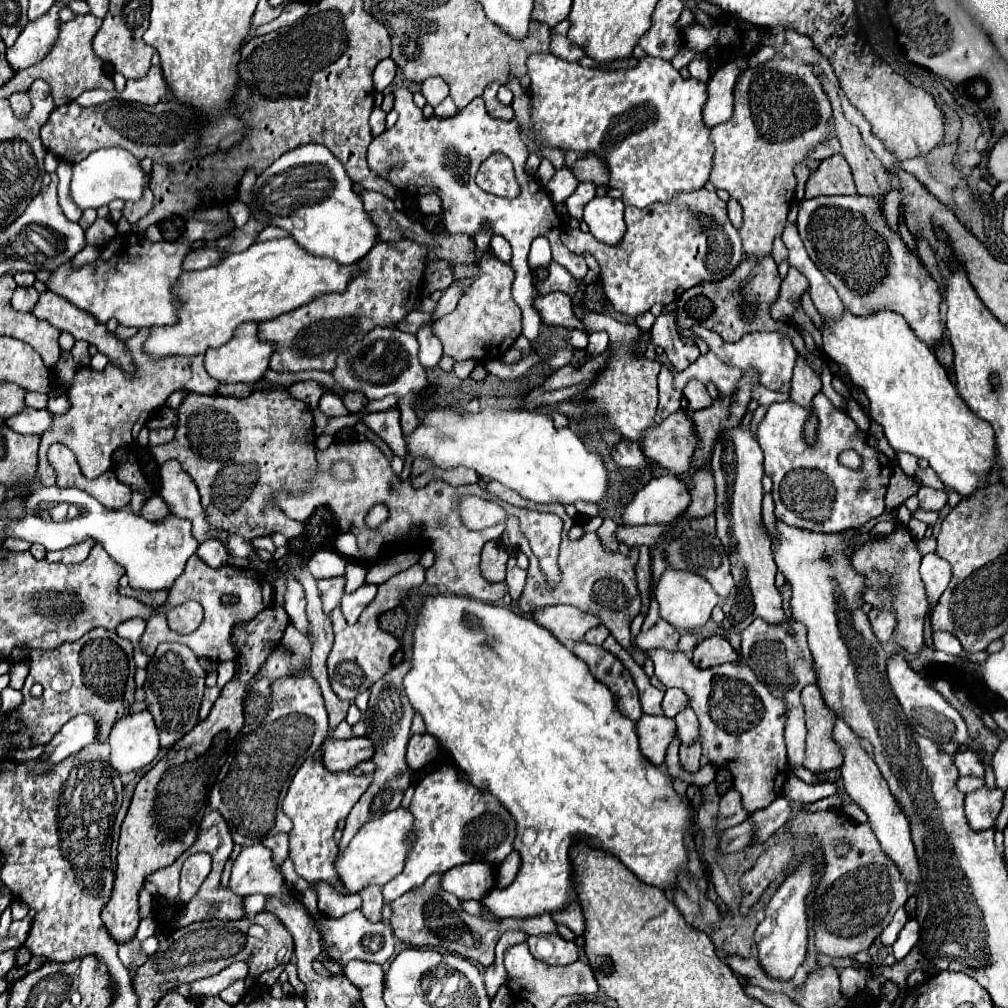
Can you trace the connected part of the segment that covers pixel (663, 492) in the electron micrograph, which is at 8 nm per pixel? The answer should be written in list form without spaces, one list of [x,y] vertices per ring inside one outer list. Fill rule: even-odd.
[[[673,475],[653,477],[623,511],[623,525],[671,523],[691,505],[687,487]]]

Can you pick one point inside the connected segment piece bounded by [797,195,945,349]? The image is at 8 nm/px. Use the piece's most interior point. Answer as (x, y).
(872, 269)

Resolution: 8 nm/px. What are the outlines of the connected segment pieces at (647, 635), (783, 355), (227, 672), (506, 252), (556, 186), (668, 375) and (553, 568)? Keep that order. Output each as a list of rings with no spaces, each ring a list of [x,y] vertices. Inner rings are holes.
[[[659,619],[649,631],[639,633],[635,639],[637,647],[641,651],[649,651],[649,649],[667,649],[671,653],[679,651],[677,643],[679,643],[679,631],[675,627],[671,627],[667,621]]]
[[[693,327],[693,333],[699,339],[705,339],[707,345],[709,345],[709,349],[713,349],[719,357],[723,357],[723,361],[733,363],[739,369],[755,367],[761,373],[759,381],[767,389],[781,391],[781,393],[787,391],[787,385],[791,381],[791,369],[793,369],[795,357],[797,357],[797,351],[793,349],[793,345],[791,345],[791,341],[789,341],[787,335],[783,335],[783,333],[747,333],[747,337],[743,337],[737,343],[725,343],[725,341],[721,343],[721,337],[717,333],[711,333],[709,329]]]
[[[226,661],[217,666],[217,686],[220,689],[223,689],[223,687],[232,679],[235,673],[234,665],[235,663],[233,661]]]
[[[493,235],[493,237],[491,237],[491,249],[493,249],[493,255],[499,257],[501,261],[507,263],[507,261],[511,259],[511,247],[509,247],[509,243],[507,243],[503,237]]]
[[[563,167],[559,171],[555,171],[555,175],[551,177],[551,181],[547,183],[547,193],[551,197],[553,203],[563,203],[573,191],[575,191],[575,185],[577,185],[577,177],[573,175],[573,171],[569,167]]]
[[[661,365],[659,379],[657,379],[657,383],[659,383],[659,411],[661,413],[657,415],[657,421],[667,417],[667,413],[673,413],[673,409],[679,409],[683,393],[673,387],[673,379],[675,379],[675,371],[669,365]]]
[[[519,509],[519,529],[529,539],[531,551],[539,559],[539,565],[541,565],[541,571],[543,571],[547,583],[551,587],[559,585],[561,569],[557,565],[557,559],[559,559],[559,541],[561,541],[561,519],[551,513],[535,513],[529,509]]]

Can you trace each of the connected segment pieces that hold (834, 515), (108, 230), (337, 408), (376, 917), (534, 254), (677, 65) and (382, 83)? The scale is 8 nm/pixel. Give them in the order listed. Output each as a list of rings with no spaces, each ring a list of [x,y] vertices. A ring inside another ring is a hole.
[[[817,393],[811,401],[811,407],[801,407],[795,401],[773,403],[757,425],[757,437],[765,453],[765,473],[773,479],[775,517],[785,521],[787,525],[817,531],[817,533],[841,533],[847,529],[861,527],[871,519],[877,519],[885,511],[883,499],[893,473],[891,461],[879,449],[867,443],[867,433],[863,433],[845,411],[837,409],[825,393]],[[809,417],[817,417],[817,425],[819,425],[813,443],[805,439],[805,423]],[[849,449],[861,455],[863,471],[853,471],[839,463],[839,455]],[[797,469],[805,469],[805,475],[789,475],[791,471],[797,471]]]
[[[97,217],[95,223],[85,231],[89,245],[103,245],[103,243],[111,241],[115,235],[117,235],[115,225],[109,219],[101,219],[101,217]]]
[[[325,391],[325,393],[321,395],[319,407],[321,407],[321,411],[323,411],[325,415],[329,415],[329,417],[339,417],[339,415],[347,415],[347,413],[349,413],[349,411],[345,409],[343,401],[341,401],[337,395],[329,393],[329,391]]]
[[[369,885],[365,889],[361,889],[357,895],[361,895],[363,905],[361,905],[361,913],[369,919],[369,921],[381,921],[381,909],[385,905],[383,895],[381,895],[379,885]]]
[[[539,237],[532,242],[529,255],[528,265],[531,273],[537,273],[539,269],[547,269],[551,265],[551,249],[549,249],[549,241],[545,237]]]
[[[682,47],[678,54],[671,60],[672,65],[675,69],[680,70],[691,62],[691,60],[699,54],[695,50],[686,50],[687,48]]]
[[[383,59],[383,61],[379,61],[379,65],[377,65],[375,71],[373,71],[375,89],[377,89],[377,91],[383,91],[383,89],[393,81],[395,71],[397,71],[397,65],[393,63],[393,59]]]

